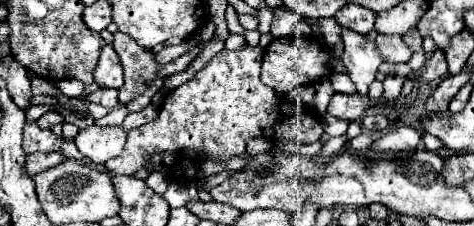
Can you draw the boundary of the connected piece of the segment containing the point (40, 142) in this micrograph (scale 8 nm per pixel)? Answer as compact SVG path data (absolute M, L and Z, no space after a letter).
M27 120L25 130L23 130L23 148L25 148L27 154L33 154L33 152L65 152L67 158L83 160L85 164L89 164L89 166L93 166L101 172L107 172L105 166L95 164L89 158L83 156L74 142L64 142L62 138L55 136L51 130L39 128L37 120Z

